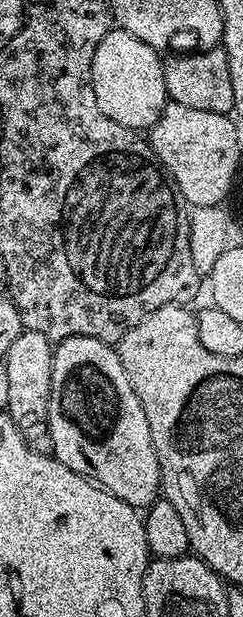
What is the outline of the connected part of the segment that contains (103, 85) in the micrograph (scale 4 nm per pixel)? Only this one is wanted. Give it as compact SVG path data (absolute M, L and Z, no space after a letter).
M114 27L100 39L92 59L92 83L96 103L108 119L116 119L124 127L135 131L149 130L166 110L168 98L164 83L164 61L159 50L148 47L136 35Z

